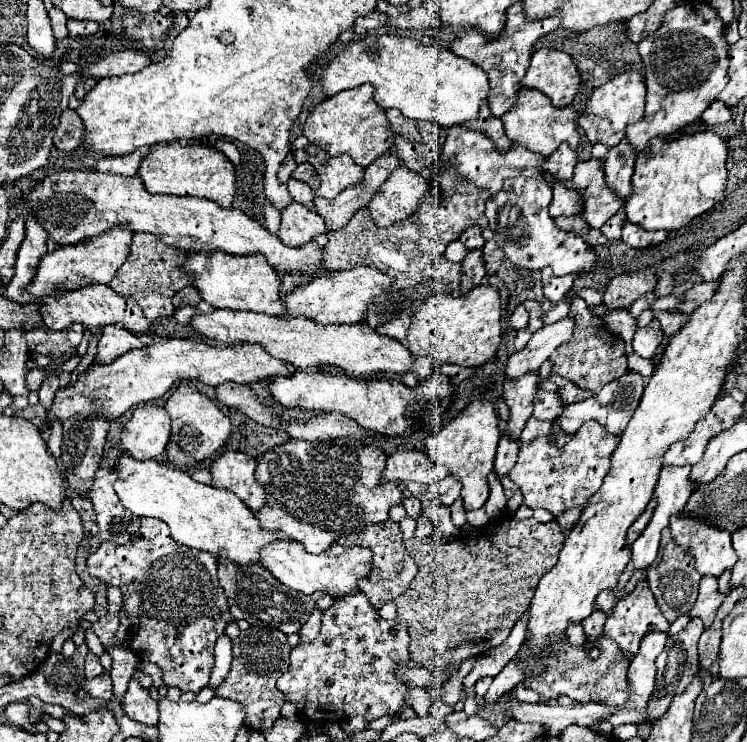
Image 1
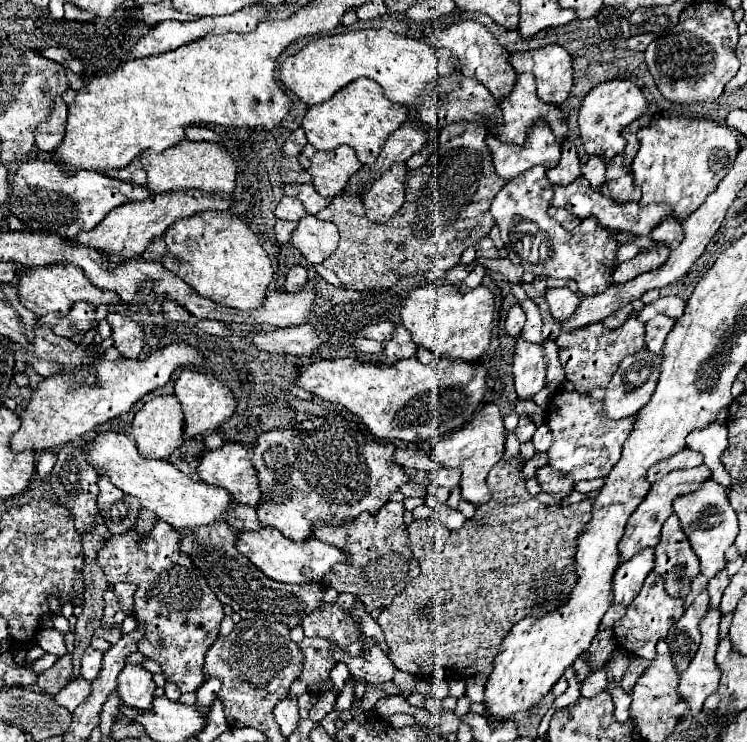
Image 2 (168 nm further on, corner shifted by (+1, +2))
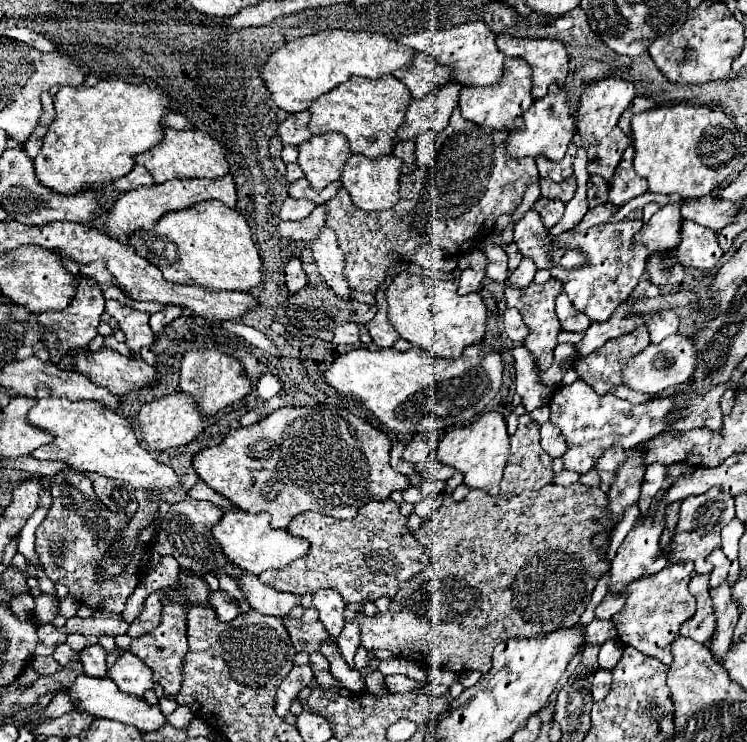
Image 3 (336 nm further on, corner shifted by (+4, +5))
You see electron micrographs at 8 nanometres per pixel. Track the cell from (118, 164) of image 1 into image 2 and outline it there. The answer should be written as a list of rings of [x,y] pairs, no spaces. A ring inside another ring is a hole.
[[[135,157],[127,167],[123,169],[107,169],[105,175],[109,177],[117,177],[121,181],[131,181],[131,183],[137,183],[137,185],[145,185],[145,171],[141,167],[141,161],[139,157]]]

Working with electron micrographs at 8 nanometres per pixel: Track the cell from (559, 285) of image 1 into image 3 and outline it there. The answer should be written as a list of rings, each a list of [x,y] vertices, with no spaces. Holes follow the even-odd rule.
[[[562,292],[556,300],[556,314],[558,314],[558,320],[562,324],[562,330],[568,330],[568,332],[586,332],[588,326],[590,326],[590,318],[588,316],[582,316],[582,312],[578,312],[566,292]]]

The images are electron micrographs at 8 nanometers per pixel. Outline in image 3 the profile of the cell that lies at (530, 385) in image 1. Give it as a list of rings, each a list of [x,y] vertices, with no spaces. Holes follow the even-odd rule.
[[[550,278],[544,284],[530,284],[524,290],[518,290],[510,282],[506,282],[504,292],[506,292],[506,306],[514,306],[522,314],[526,326],[530,328],[530,336],[524,340],[526,342],[526,348],[530,348],[530,352],[534,352],[534,356],[538,360],[540,372],[548,370],[552,366],[552,362],[554,362],[554,348],[558,346],[556,336],[562,330],[562,326],[558,322],[558,316],[554,312],[554,300],[562,292],[562,282]]]

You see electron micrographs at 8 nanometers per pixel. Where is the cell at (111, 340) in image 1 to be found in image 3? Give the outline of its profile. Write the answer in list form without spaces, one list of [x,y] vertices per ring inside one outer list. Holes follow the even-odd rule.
[[[108,300],[106,312],[114,320],[118,320],[120,330],[126,334],[126,346],[132,352],[140,352],[140,348],[154,344],[154,334],[150,334],[150,324],[148,324],[150,320],[148,312],[138,312],[134,308],[128,308],[118,300]]]

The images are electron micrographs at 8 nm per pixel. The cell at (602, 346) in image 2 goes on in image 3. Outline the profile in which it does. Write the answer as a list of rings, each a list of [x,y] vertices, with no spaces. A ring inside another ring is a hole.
[[[642,324],[630,334],[608,340],[598,352],[592,352],[590,356],[586,356],[586,360],[582,360],[582,364],[576,364],[574,368],[580,374],[580,380],[586,380],[586,384],[590,384],[600,396],[604,396],[610,394],[612,388],[624,384],[622,368],[626,360],[640,354],[648,344],[648,328],[646,324]]]

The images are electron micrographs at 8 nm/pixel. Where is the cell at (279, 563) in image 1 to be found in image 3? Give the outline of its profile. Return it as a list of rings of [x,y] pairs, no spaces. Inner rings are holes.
[[[238,508],[226,510],[220,522],[212,528],[212,536],[218,540],[224,556],[242,570],[250,570],[254,574],[262,574],[270,568],[284,568],[296,558],[302,558],[308,552],[308,544],[302,538],[294,538],[284,530],[270,528],[270,516],[266,512],[250,514]]]

